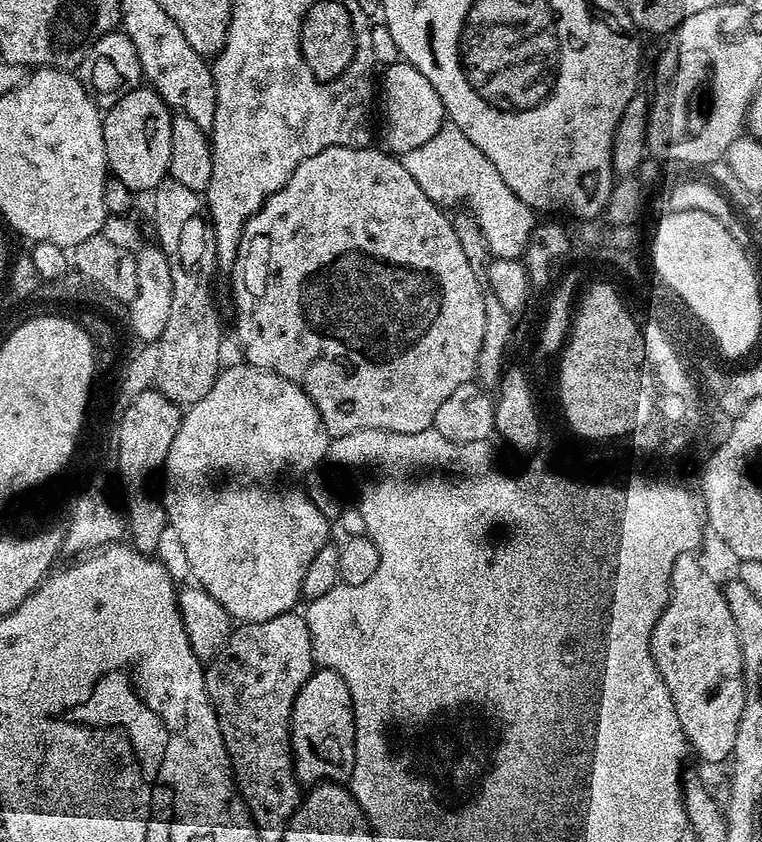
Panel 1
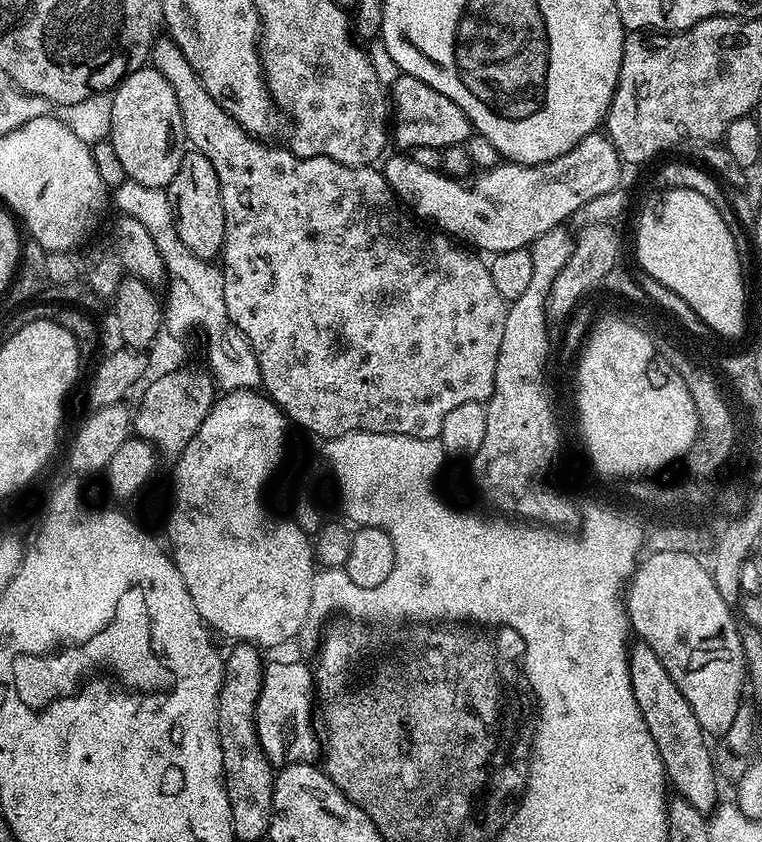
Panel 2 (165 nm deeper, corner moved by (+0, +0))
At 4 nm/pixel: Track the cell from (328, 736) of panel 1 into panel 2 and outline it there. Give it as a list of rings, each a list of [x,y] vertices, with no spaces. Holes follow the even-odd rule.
[[[276,660],[265,663],[264,677],[260,683],[260,690],[256,694],[256,737],[260,739],[262,750],[268,756],[273,766],[286,764],[302,764],[312,762],[321,755],[322,744],[316,741],[316,732],[312,729],[312,698],[314,700],[313,669],[299,664],[296,660]]]

